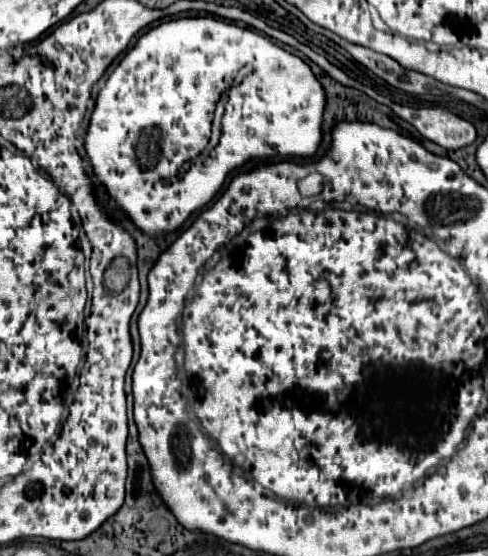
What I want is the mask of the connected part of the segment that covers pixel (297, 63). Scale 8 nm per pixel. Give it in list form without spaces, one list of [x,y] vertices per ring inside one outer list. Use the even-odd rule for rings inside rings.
[[[213,16],[177,18],[177,20],[163,22],[157,28],[149,30],[147,34],[143,34],[137,40],[137,44],[127,52],[127,56],[121,60],[121,64],[111,72],[107,84],[103,86],[103,90],[97,96],[95,110],[93,110],[91,120],[89,120],[89,128],[87,128],[87,136],[85,136],[85,150],[87,150],[87,156],[89,156],[91,164],[93,164],[95,174],[105,184],[111,200],[119,208],[123,208],[141,230],[145,230],[151,236],[157,236],[157,234],[165,234],[165,232],[171,232],[171,230],[179,228],[189,218],[191,212],[203,208],[219,192],[219,188],[223,186],[227,174],[233,168],[243,166],[249,158],[313,156],[317,152],[317,148],[319,148],[319,142],[321,142],[323,110],[325,110],[323,88],[319,86],[319,82],[313,76],[311,68],[299,56],[285,52],[283,48],[279,48],[269,38],[265,38],[265,36],[261,36],[257,32],[251,32],[247,28],[229,24],[229,22],[213,18]],[[223,94],[227,94],[227,102],[225,102],[225,114],[223,114],[223,122],[221,122],[221,136],[219,136],[219,142],[213,146],[211,144],[213,112],[215,112],[215,106],[217,106],[217,102],[221,100]]]

